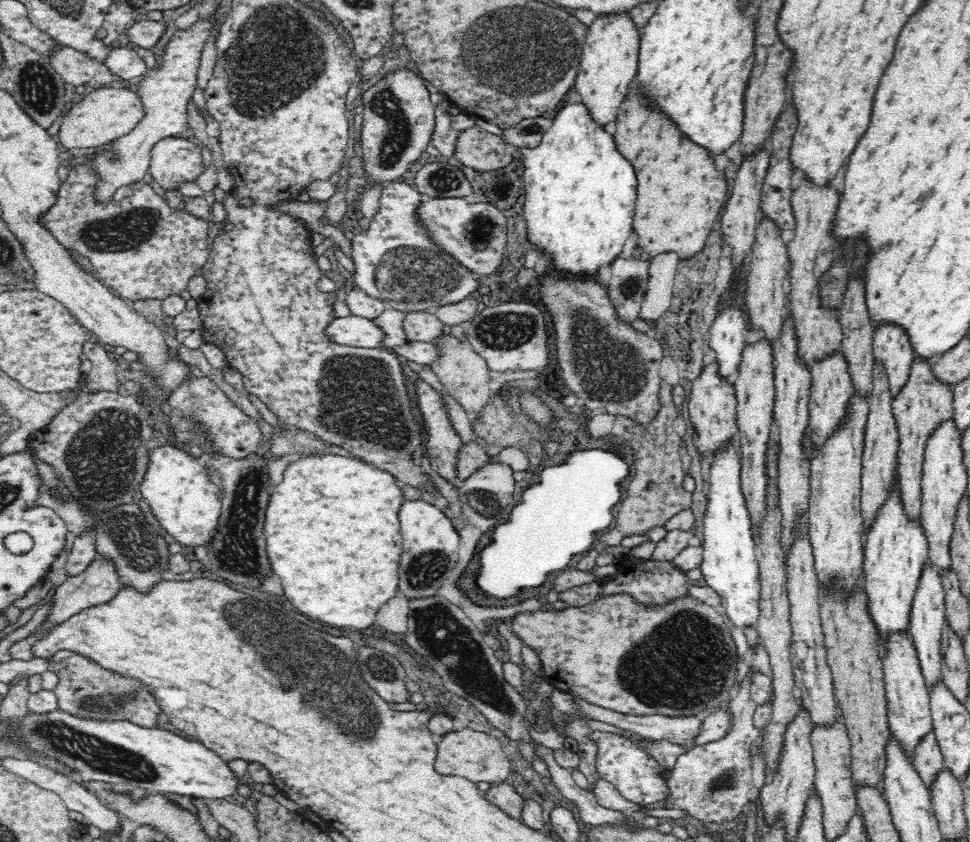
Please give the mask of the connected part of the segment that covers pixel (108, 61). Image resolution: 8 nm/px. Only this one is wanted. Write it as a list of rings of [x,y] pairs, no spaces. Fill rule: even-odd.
[[[125,45],[118,48],[110,48],[108,54],[101,60],[112,74],[117,74],[124,80],[142,76],[147,68],[136,51]]]

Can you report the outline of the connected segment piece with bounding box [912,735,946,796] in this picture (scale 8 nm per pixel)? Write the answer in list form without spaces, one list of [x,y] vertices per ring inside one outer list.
[[[928,735],[920,743],[915,763],[912,766],[926,789],[930,791],[930,796],[934,795],[935,784],[938,783],[939,776],[946,770],[943,755],[934,735]]]

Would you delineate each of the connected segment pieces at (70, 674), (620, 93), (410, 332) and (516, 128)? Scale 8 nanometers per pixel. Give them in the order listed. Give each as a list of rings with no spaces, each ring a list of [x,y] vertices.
[[[60,651],[48,659],[49,670],[59,676],[55,688],[58,705],[70,713],[84,717],[130,720],[138,725],[156,727],[161,710],[140,682],[105,671],[92,661],[70,651]]]
[[[624,16],[622,20],[597,18],[587,29],[573,87],[580,96],[580,106],[584,107],[592,123],[604,130],[610,122],[617,119],[630,87],[634,86],[640,34],[634,30],[628,16]]]
[[[408,310],[403,331],[408,341],[432,342],[442,332],[443,322],[432,310]]]
[[[544,117],[525,118],[508,128],[502,128],[502,142],[517,146],[518,150],[533,149],[539,146],[546,131],[550,130],[552,121]]]

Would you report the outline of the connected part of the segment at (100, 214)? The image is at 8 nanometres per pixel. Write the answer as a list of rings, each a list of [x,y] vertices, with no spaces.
[[[77,165],[75,169],[70,170],[68,178],[60,184],[59,191],[56,196],[56,203],[47,211],[41,214],[37,218],[37,224],[44,228],[54,240],[57,241],[62,247],[68,248],[69,250],[74,250],[80,252],[86,258],[89,258],[90,262],[94,265],[95,273],[104,286],[110,286],[114,288],[116,293],[119,293],[123,298],[128,298],[130,300],[138,300],[138,298],[162,298],[172,296],[174,294],[179,294],[182,290],[187,288],[189,281],[197,275],[203,264],[207,261],[209,251],[207,250],[207,238],[208,238],[208,224],[204,220],[200,220],[189,214],[187,211],[172,211],[167,206],[167,201],[162,199],[157,193],[154,193],[152,187],[144,182],[135,184],[135,186],[124,187],[122,190],[115,194],[114,204],[110,207],[97,207],[93,204],[92,197],[90,197],[90,192],[92,192],[92,175],[89,174],[88,170],[84,167]]]

